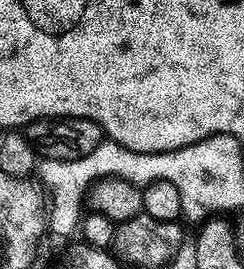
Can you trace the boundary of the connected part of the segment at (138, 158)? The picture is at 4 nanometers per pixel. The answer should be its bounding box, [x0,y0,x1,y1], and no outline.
[37,139,163,236]

